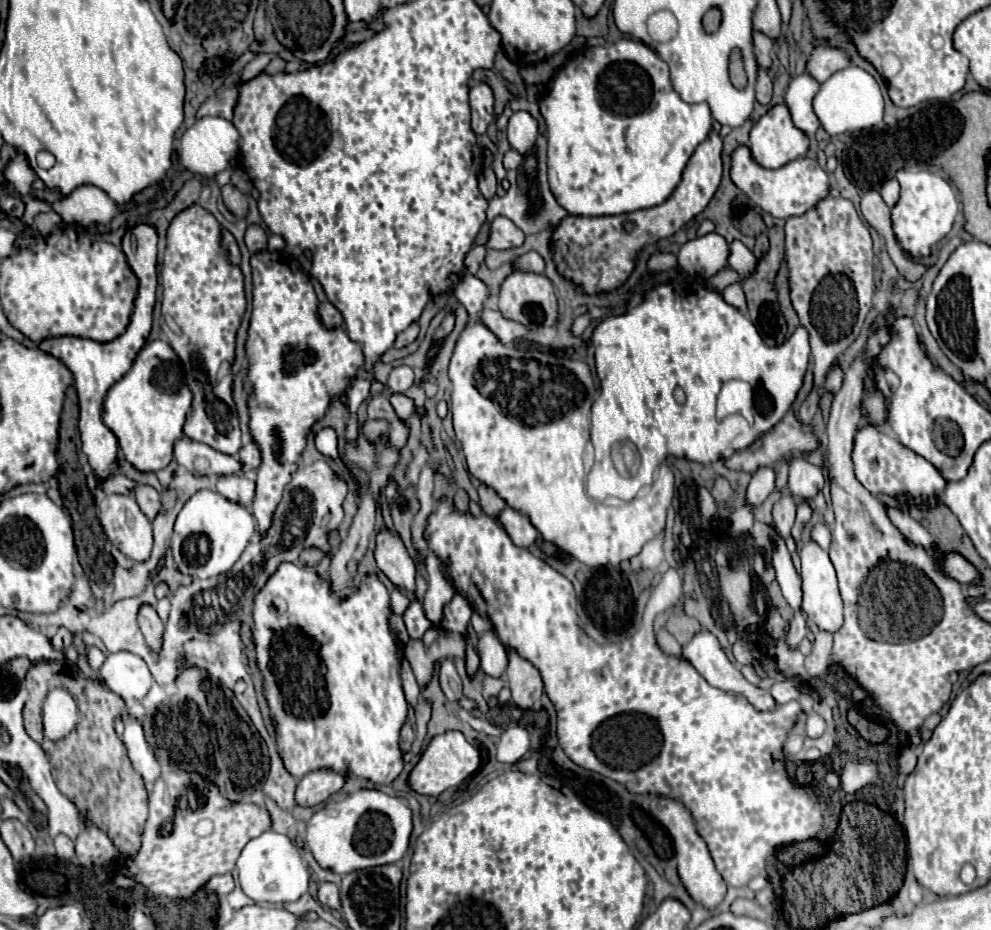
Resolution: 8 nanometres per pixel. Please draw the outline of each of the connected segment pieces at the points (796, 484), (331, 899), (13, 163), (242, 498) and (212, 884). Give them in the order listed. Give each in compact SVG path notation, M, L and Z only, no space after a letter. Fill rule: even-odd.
M796 456L790 460L790 472L788 472L788 490L796 498L814 498L818 490L824 486L822 470L808 460Z
M328 882L320 884L318 900L320 900L320 904L324 904L324 906L328 906L332 910L340 910L340 890L338 890L338 886L328 884Z
M18 154L14 160L10 160L10 164L6 168L6 178L14 184L16 190L30 190L36 174L30 168L28 160L22 154Z
M222 476L222 478L218 478L216 490L230 502L236 502L246 508L252 506L254 482L248 480L246 476Z
M232 874L212 876L212 878L206 882L206 890L212 890L212 892L216 892L218 896L232 892L232 888L234 888L234 880L232 880Z

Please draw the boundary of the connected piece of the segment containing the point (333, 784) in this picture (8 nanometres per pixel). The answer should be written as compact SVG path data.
M314 770L308 772L296 788L296 804L300 806L318 806L328 800L334 792L340 792L344 786L344 776L332 770Z

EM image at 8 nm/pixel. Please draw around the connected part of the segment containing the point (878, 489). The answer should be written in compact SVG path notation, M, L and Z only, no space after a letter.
M862 424L860 430L854 436L854 450L852 450L852 462L854 462L854 472L858 482L872 492L874 496L878 494L888 494L888 496L914 496L914 498L924 498L932 494L940 494L944 490L944 478L940 472L924 460L920 454L914 450L902 446L896 438L888 436L880 428L872 424Z

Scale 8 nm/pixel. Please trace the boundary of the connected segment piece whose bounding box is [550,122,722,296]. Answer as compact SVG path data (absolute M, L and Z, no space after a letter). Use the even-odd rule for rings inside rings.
M714 122L714 130L708 134L708 138L696 146L692 158L688 160L682 180L678 182L672 196L652 208L630 212L624 216L566 216L552 232L550 240L550 252L556 262L558 274L574 282L580 290L588 292L590 296L600 292L612 292L620 288L632 274L636 266L638 252L652 242L658 242L660 238L672 236L676 230L680 230L688 220L692 220L696 214L700 214L708 202L712 200L720 178L722 178L722 138L718 136L720 124ZM622 220L632 222L634 226L628 230L622 226Z

